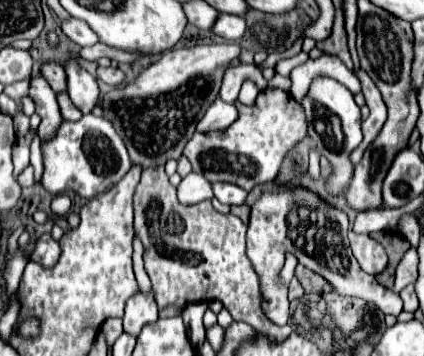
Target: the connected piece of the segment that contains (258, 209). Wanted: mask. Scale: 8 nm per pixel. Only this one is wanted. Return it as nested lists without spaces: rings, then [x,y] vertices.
[[[294,189],[294,191],[274,191],[274,193],[264,193],[252,207],[250,223],[248,223],[248,257],[260,275],[262,281],[262,309],[266,317],[272,319],[272,323],[286,325],[288,315],[286,315],[286,301],[282,299],[272,299],[272,281],[278,279],[278,273],[284,265],[284,259],[288,253],[292,253],[300,265],[312,269],[320,277],[324,277],[332,291],[346,295],[346,297],[358,297],[374,303],[378,309],[384,313],[400,315],[402,311],[402,299],[398,293],[392,289],[382,287],[376,277],[366,275],[352,251],[350,245],[346,243],[346,233],[348,233],[348,217],[346,213],[328,207],[324,201],[320,201],[314,193],[306,189]]]

